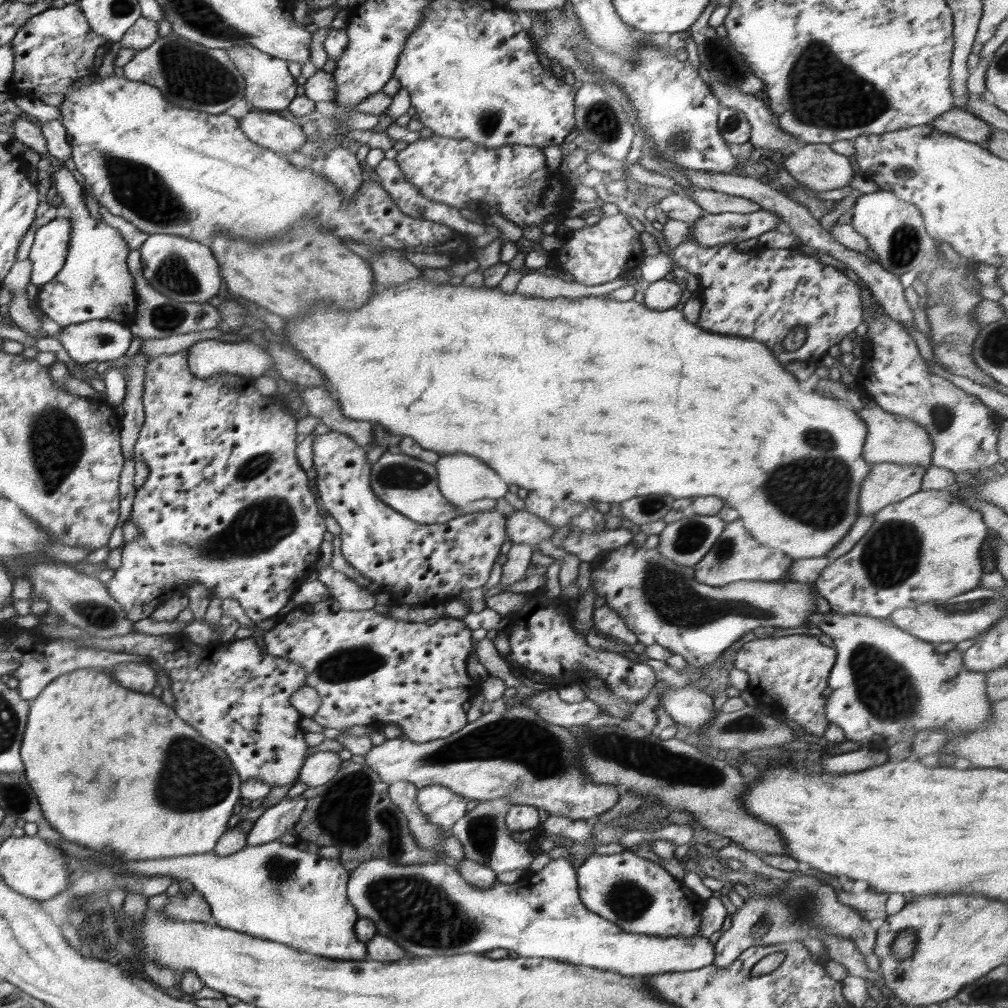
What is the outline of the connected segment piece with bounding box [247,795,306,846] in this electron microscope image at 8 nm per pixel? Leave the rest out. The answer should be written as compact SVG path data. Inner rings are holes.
M299 795L294 798L284 797L277 804L268 807L247 834L247 846L259 846L279 840L295 827L305 806L306 798Z

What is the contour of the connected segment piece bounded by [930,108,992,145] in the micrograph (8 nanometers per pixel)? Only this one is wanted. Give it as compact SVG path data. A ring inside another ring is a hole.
M952 108L942 116L936 116L930 124L939 131L979 145L992 136L992 126L966 109Z

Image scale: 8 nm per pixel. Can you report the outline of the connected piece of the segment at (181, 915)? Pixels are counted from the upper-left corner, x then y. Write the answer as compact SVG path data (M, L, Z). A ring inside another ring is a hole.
M194 889L187 896L176 894L170 897L170 902L162 908L162 913L170 920L180 922L212 922L209 903Z

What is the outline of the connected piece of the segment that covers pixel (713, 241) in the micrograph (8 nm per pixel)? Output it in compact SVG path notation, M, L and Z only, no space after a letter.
M762 209L750 214L736 212L708 213L692 222L694 233L692 238L702 246L718 246L722 244L738 244L743 240L759 237L774 229L784 229L778 216Z

